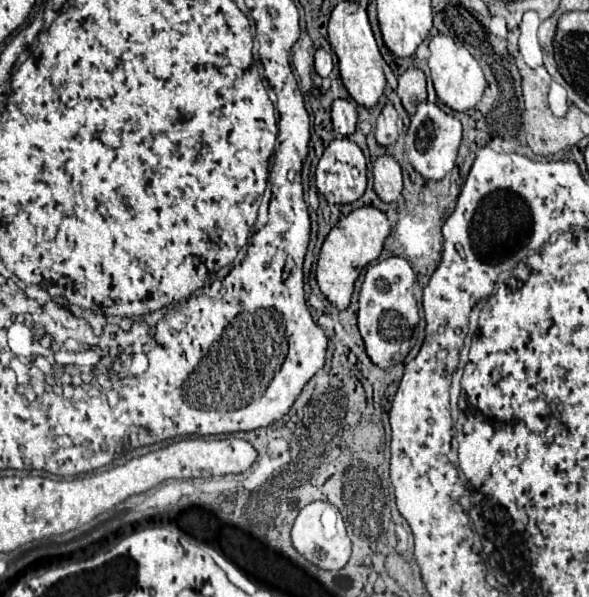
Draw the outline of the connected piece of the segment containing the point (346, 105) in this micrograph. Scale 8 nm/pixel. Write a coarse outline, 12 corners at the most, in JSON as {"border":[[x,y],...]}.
{"border":[[334,100],[332,128],[342,136],[356,130],[358,114],[348,100]]}

